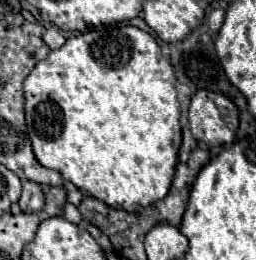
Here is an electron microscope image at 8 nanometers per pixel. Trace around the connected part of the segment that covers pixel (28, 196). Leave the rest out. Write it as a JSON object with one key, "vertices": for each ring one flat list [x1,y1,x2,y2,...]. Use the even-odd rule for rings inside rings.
{"vertices":[[25,180,23,192,19,198,19,206,23,212,39,212,43,208,43,188,35,182]]}

